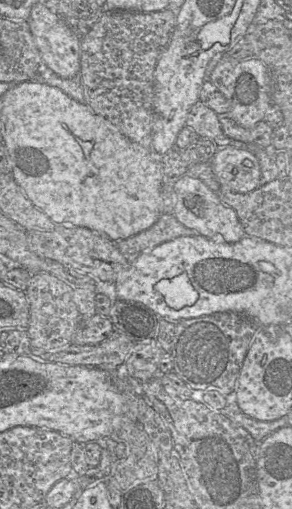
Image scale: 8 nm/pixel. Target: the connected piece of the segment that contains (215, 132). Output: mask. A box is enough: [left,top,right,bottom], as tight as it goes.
[186,100,262,155]

